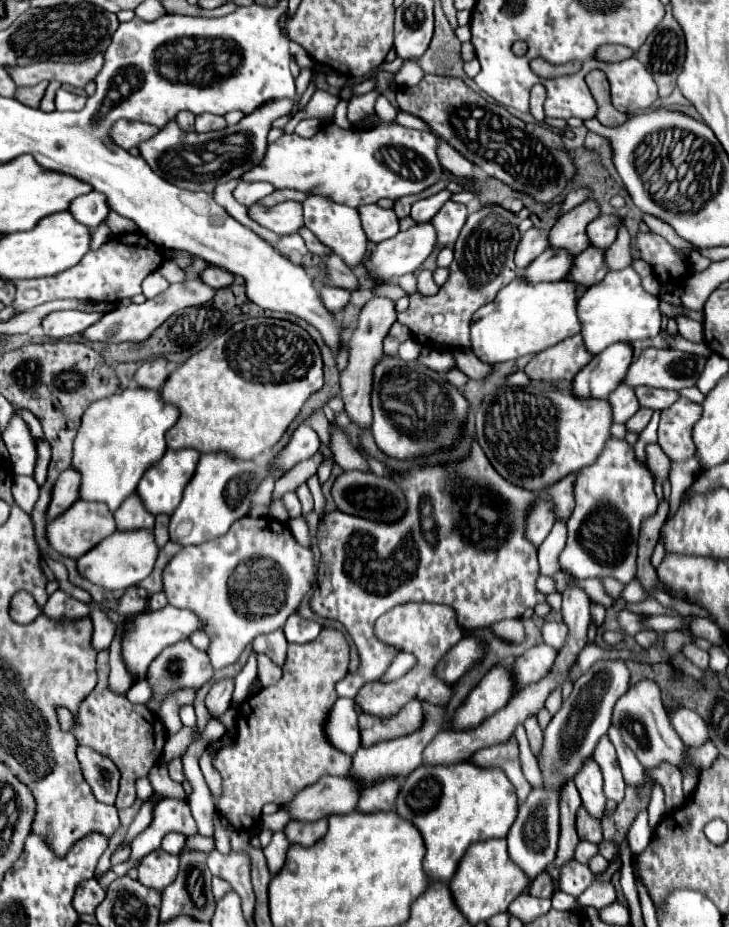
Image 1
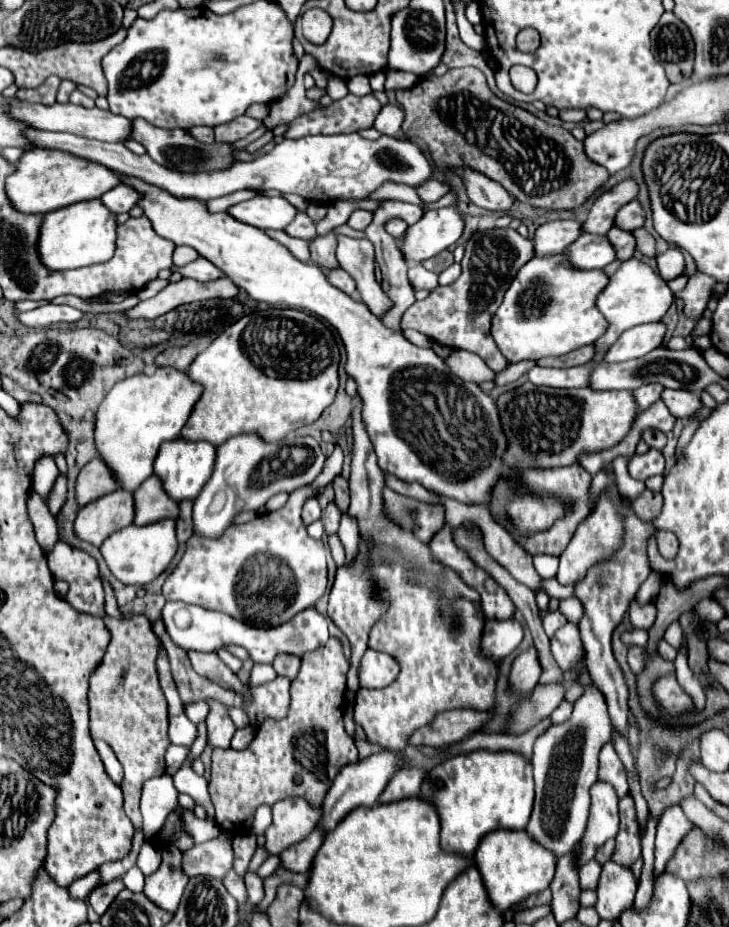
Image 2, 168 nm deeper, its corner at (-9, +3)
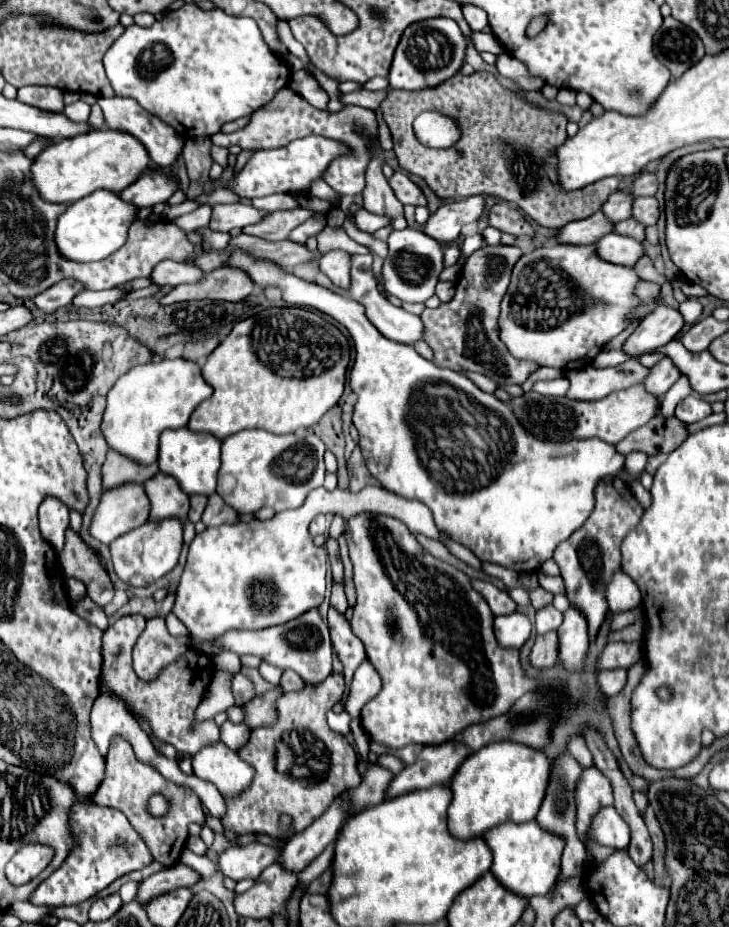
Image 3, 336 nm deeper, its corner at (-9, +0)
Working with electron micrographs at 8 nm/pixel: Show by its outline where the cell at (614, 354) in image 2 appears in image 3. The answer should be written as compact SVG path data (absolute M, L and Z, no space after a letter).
M659 303L653 313L649 313L633 331L633 335L625 341L623 351L633 357L639 357L651 349L663 347L683 329L683 325L683 315L677 309Z

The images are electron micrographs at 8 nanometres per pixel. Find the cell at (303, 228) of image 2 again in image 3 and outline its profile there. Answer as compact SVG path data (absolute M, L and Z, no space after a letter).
M295 207L291 211L267 213L259 223L247 225L241 231L247 233L247 235L263 237L267 241L279 241L279 239L285 239L285 235L289 235L297 225L307 221L313 213L315 211L309 211L309 209L303 209L303 207Z

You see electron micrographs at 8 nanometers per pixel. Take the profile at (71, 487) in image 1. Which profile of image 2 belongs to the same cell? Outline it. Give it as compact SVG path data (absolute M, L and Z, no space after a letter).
M93 458L79 472L79 478L75 484L75 500L77 500L79 508L83 508L85 504L89 504L113 490L117 490L117 482L115 482L111 470L105 466L105 462L101 458Z

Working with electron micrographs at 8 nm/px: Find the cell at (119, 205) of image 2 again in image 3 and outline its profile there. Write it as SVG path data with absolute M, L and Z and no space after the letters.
M155 163L125 191L121 191L121 199L137 205L137 207L153 207L157 203L165 203L177 189L179 179L173 173L173 167L159 167Z

